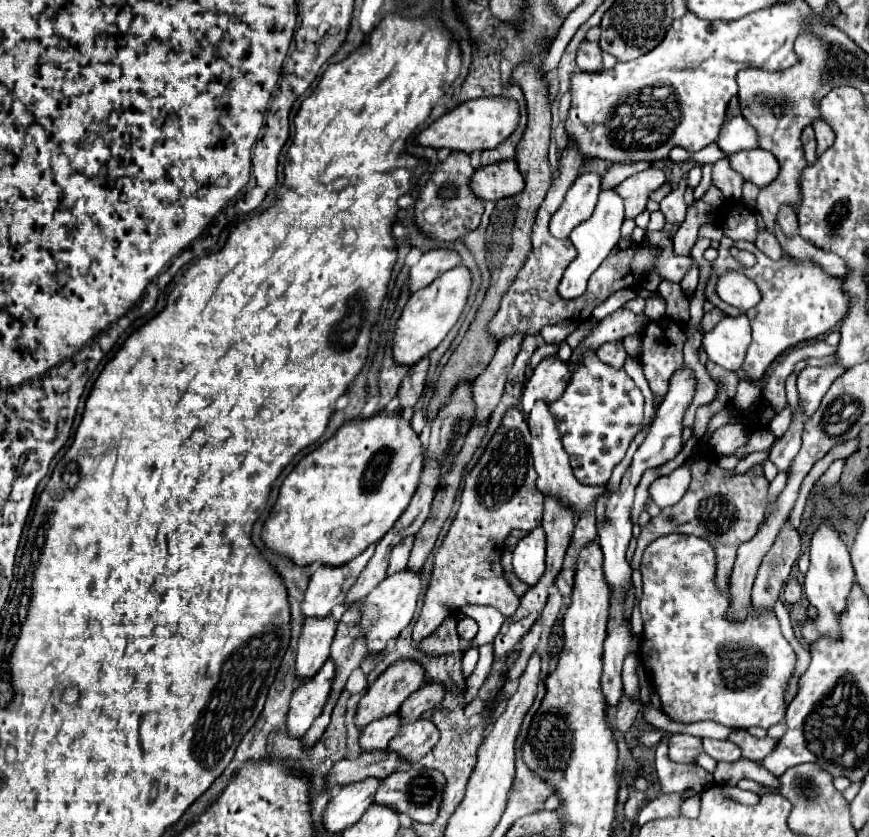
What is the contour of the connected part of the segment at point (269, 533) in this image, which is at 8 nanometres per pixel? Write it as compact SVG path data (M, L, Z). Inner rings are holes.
M400 410L392 414L378 412L366 420L346 422L330 440L304 456L288 474L276 504L264 522L262 542L276 556L284 556L296 566L310 566L314 562L330 568L344 566L394 526L416 492L422 466L422 442L414 434L410 420L406 420Z

